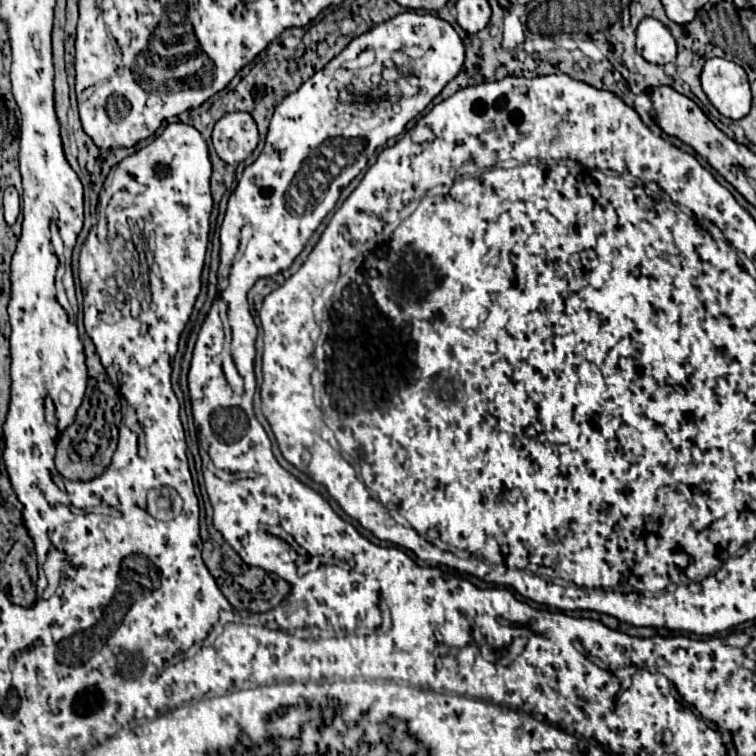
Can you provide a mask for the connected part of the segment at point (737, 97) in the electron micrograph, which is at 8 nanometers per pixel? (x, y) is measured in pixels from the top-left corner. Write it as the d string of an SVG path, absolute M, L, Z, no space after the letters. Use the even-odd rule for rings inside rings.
M720 57L706 59L700 83L710 103L722 115L730 119L742 119L748 115L752 97L746 71L740 65Z

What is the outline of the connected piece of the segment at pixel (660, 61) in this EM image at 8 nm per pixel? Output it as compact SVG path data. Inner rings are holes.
M644 17L636 29L638 53L656 65L666 65L676 59L676 41L670 31L654 17Z

